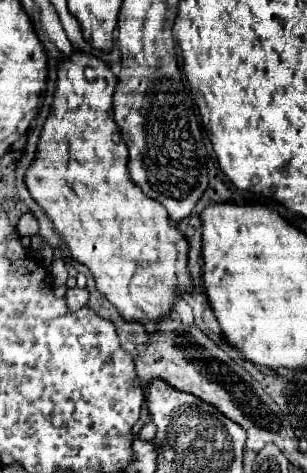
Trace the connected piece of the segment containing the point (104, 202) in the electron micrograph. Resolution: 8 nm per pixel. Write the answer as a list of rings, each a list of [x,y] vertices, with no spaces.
[[[74,50],[70,56],[62,56],[62,60],[58,60],[58,80],[56,80],[56,92],[54,92],[54,100],[52,100],[52,108],[50,108],[50,114],[44,122],[44,128],[40,132],[40,140],[38,140],[38,150],[36,150],[36,156],[30,164],[30,168],[26,170],[26,186],[28,186],[28,192],[30,196],[36,200],[36,204],[46,212],[46,216],[50,218],[56,234],[62,238],[62,242],[68,246],[70,250],[70,256],[84,264],[94,280],[96,280],[96,288],[118,308],[118,312],[122,314],[122,318],[126,320],[140,320],[144,322],[146,330],[152,332],[156,328],[156,320],[160,320],[162,316],[166,316],[170,310],[172,310],[172,304],[174,304],[174,296],[178,296],[180,292],[184,290],[192,290],[192,280],[190,280],[190,274],[186,270],[186,262],[188,262],[188,240],[174,228],[170,226],[170,218],[168,218],[168,212],[166,208],[148,198],[134,182],[132,178],[128,176],[128,168],[126,168],[126,156],[128,156],[128,150],[126,150],[126,144],[120,136],[120,130],[118,130],[118,124],[112,120],[112,94],[116,90],[116,82],[118,78],[114,76],[114,72],[110,70],[110,66],[106,62],[102,62],[100,58],[92,56],[92,54],[84,54],[80,50]]]

